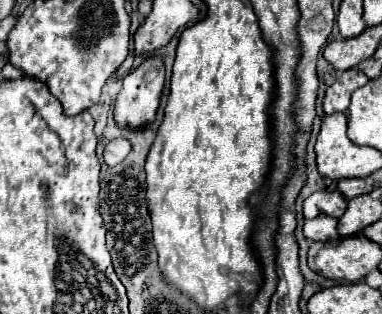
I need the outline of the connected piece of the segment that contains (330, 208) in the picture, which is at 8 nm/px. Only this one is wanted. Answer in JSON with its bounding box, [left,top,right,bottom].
[303,191,347,219]

